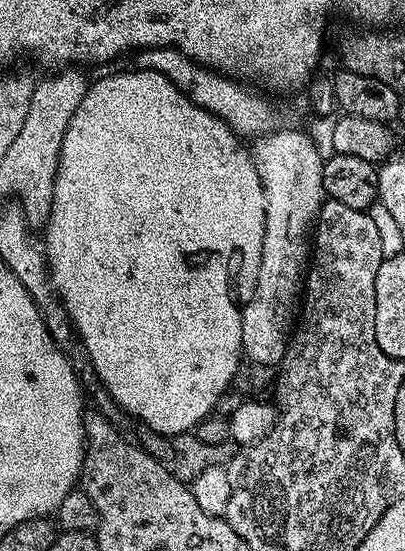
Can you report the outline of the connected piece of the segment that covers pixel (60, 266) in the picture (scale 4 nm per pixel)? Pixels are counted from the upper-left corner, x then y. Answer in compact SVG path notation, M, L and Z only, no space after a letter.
M132 68L132 70L123 70L120 74L107 74L104 78L97 79L96 82L94 79L88 85L81 104L77 104L77 112L73 112L73 120L69 120L69 128L65 128L65 136L61 144L59 167L53 184L53 202L49 212L49 220L45 227L45 233L47 233L47 242L45 238L47 272L51 279L52 291L57 295L63 309L67 311L67 316L71 320L78 341L79 338L83 341L83 346L87 349L88 356L91 357L91 362L89 362L90 369L95 371L95 377L101 383L102 389L111 393L111 398L119 405L120 411L127 413L128 410L129 413L136 414L149 429L156 430L159 434L167 434L166 436L194 431L197 423L214 411L221 392L232 389L235 373L243 358L243 345L241 344L243 307L240 299L235 299L235 290L250 292L255 289L257 272L261 268L261 244L265 240L265 188L261 184L261 176L257 176L257 168L255 167L255 161L251 159L250 149L246 145L243 147L239 142L242 142L240 135L232 132L225 122L222 122L217 116L213 116L205 108L193 104L193 100L189 100L186 94L181 93L173 84L173 80L169 80L161 72Z

